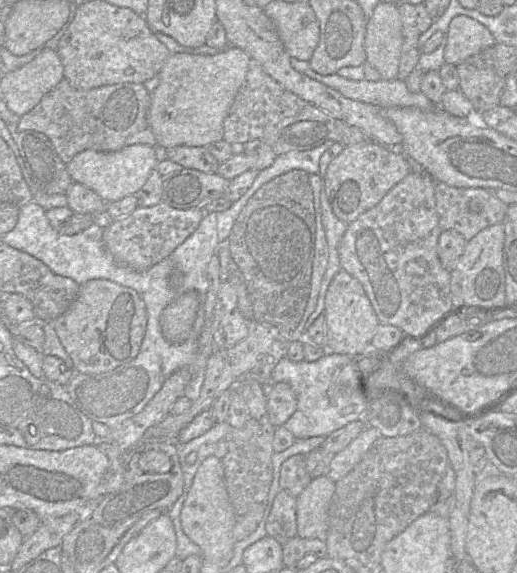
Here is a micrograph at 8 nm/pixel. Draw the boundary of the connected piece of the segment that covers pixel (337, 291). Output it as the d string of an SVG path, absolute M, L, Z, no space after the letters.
M340 269L329 284L325 297L325 346L328 352L359 356L371 349L379 320L360 281Z

